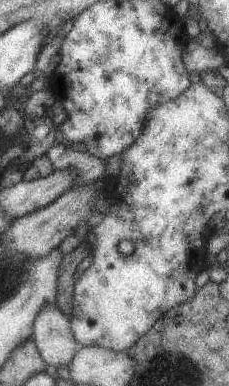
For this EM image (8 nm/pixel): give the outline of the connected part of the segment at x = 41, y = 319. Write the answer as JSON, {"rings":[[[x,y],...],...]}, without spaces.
{"rings":[[[46,304],[34,316],[32,324],[32,338],[43,362],[46,365],[68,366],[74,354],[80,349],[80,344],[73,338],[68,318],[60,311],[59,305]]]}

